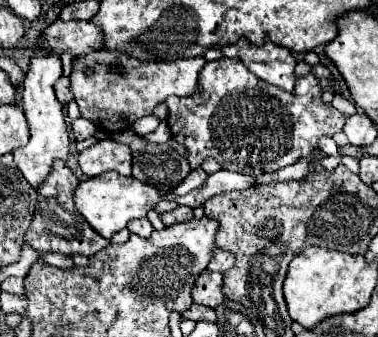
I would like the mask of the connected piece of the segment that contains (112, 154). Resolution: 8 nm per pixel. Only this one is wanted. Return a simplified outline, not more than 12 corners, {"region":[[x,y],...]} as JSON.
{"region":[[104,139],[78,155],[86,177],[116,171],[128,177],[128,145]]}

